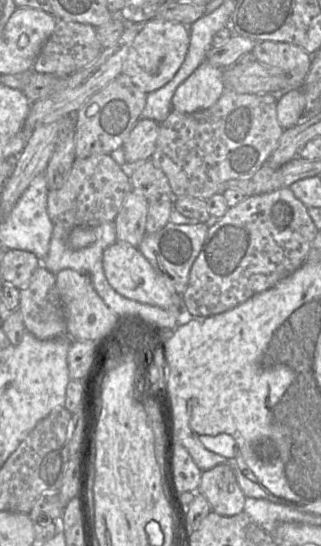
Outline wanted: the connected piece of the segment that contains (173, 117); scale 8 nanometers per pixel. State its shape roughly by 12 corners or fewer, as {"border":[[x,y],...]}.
{"border":[[271,93],[171,110],[150,160],[173,198],[248,178],[284,131]]}

